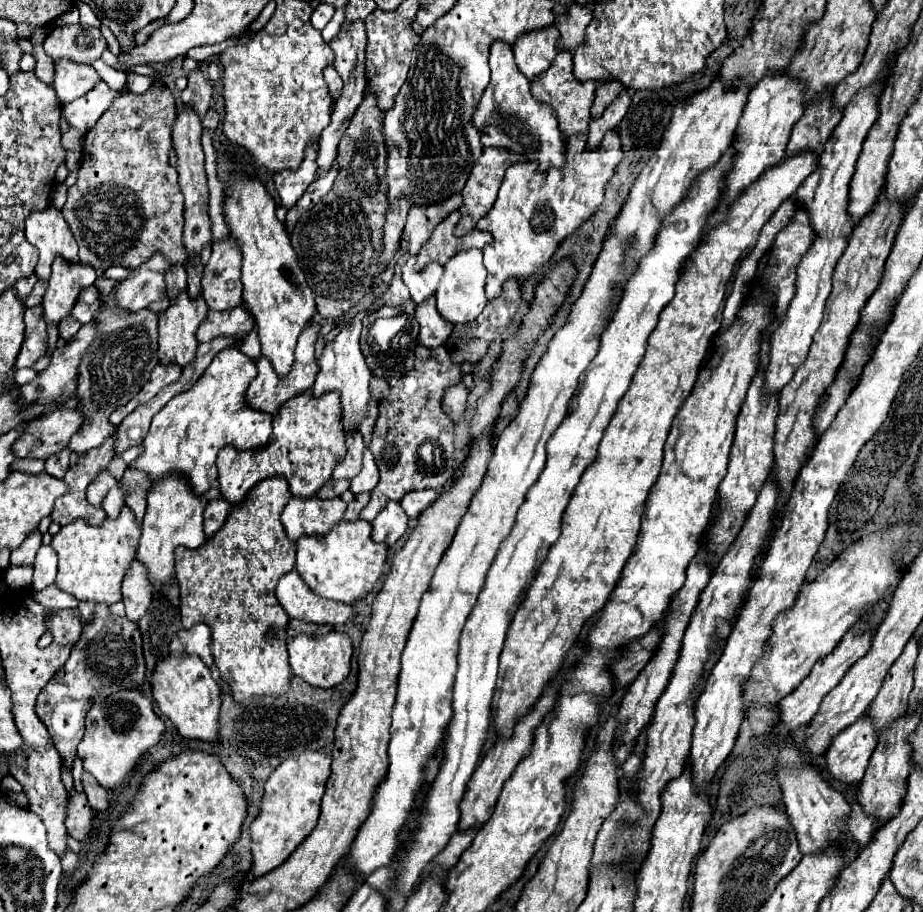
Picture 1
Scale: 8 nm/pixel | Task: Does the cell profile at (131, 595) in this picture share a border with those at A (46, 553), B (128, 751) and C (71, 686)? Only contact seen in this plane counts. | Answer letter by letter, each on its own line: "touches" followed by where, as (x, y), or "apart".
A: apart
B: apart
C: touches (131, 620)

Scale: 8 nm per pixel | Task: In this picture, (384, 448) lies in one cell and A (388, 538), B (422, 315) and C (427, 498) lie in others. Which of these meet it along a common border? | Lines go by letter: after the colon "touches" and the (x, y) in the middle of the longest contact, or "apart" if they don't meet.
A: touches (383, 508)
B: touches (430, 348)
C: touches (419, 489)

